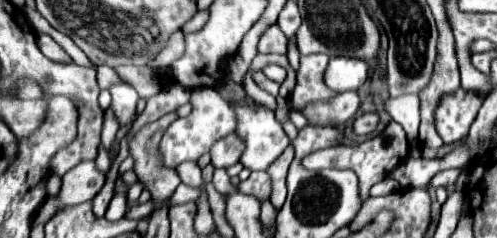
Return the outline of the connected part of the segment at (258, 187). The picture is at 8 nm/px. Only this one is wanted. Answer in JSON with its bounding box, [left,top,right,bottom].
[238,172,272,202]

